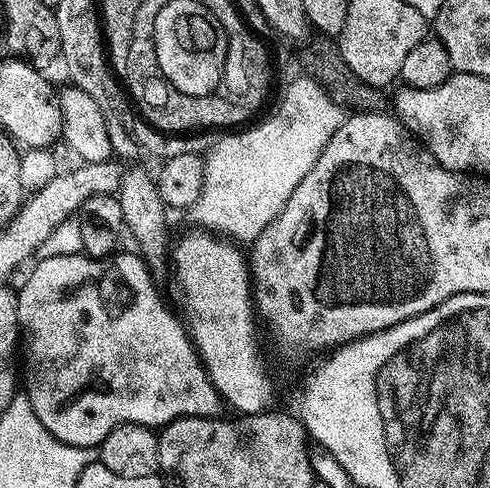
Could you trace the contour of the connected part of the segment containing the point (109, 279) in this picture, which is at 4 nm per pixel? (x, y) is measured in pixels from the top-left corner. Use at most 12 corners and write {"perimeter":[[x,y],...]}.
{"perimeter":[[138,254],[40,258],[27,400],[65,445],[220,414]]}

